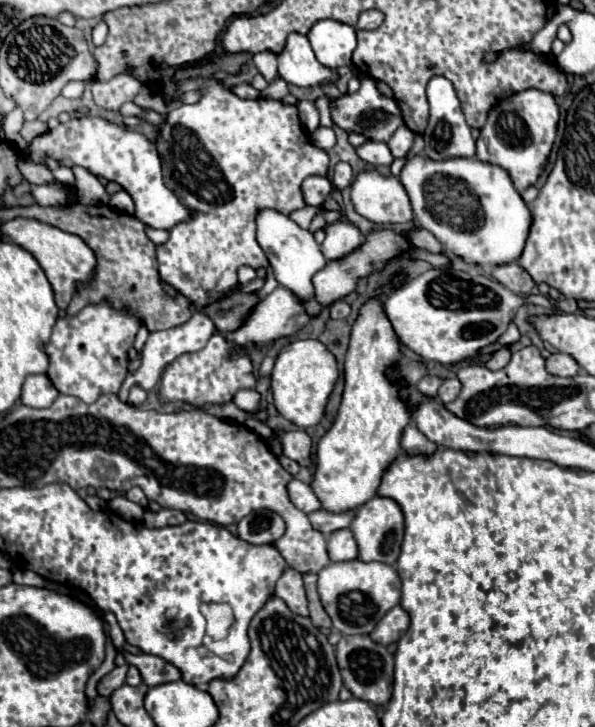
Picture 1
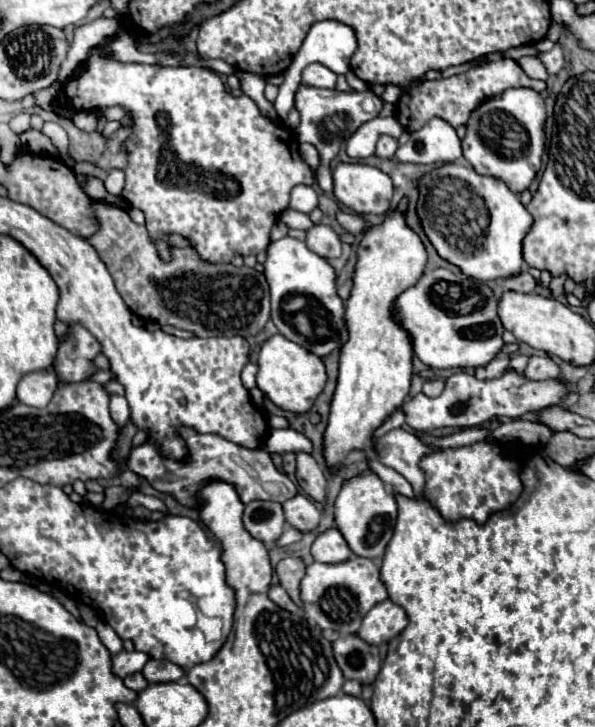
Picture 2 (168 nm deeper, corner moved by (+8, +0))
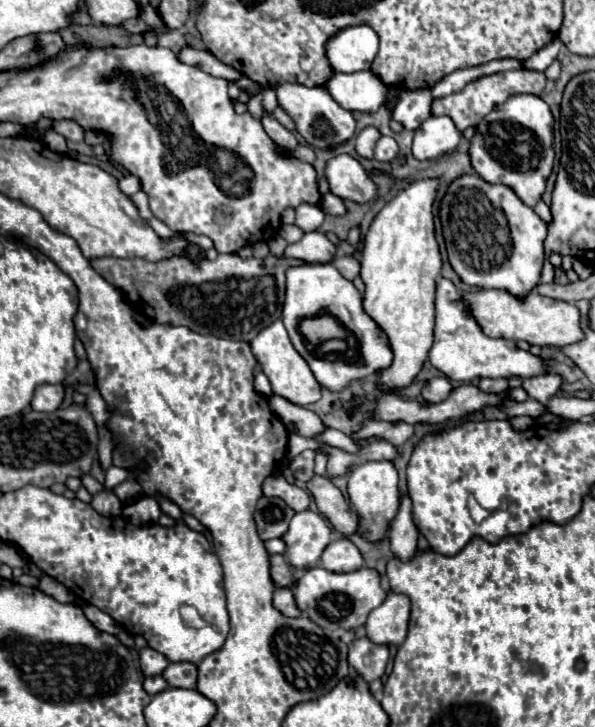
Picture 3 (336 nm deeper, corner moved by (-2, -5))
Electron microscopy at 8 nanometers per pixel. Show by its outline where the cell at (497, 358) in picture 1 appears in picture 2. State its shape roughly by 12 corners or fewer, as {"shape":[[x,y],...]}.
{"shape":[[496,356],[486,366],[476,368],[476,378],[498,378],[510,358]]}

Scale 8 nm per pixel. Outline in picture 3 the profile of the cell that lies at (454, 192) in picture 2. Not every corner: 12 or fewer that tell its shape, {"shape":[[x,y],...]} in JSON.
{"shape":[[462,175],[440,205],[462,283],[524,299],[546,223],[506,185]]}

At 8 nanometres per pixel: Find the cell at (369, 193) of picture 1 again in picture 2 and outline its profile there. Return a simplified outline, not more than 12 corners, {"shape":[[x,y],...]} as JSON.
{"shape":[[338,164],[334,196],[356,214],[390,210],[392,180],[366,164]]}

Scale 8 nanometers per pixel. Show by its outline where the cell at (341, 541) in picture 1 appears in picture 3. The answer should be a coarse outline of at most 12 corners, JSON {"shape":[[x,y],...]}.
{"shape":[[350,539],[330,543],[322,567],[332,573],[356,571],[364,565]]}

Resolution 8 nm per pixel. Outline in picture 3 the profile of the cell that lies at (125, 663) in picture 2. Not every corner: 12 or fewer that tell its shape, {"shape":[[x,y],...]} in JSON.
{"shape":[[140,649],[144,675],[160,675],[168,659],[158,651]]}

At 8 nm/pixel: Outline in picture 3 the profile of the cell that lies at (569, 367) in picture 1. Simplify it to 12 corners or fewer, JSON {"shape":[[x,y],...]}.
{"shape":[[554,373],[522,381],[528,397],[540,403],[560,391],[562,379]]}

